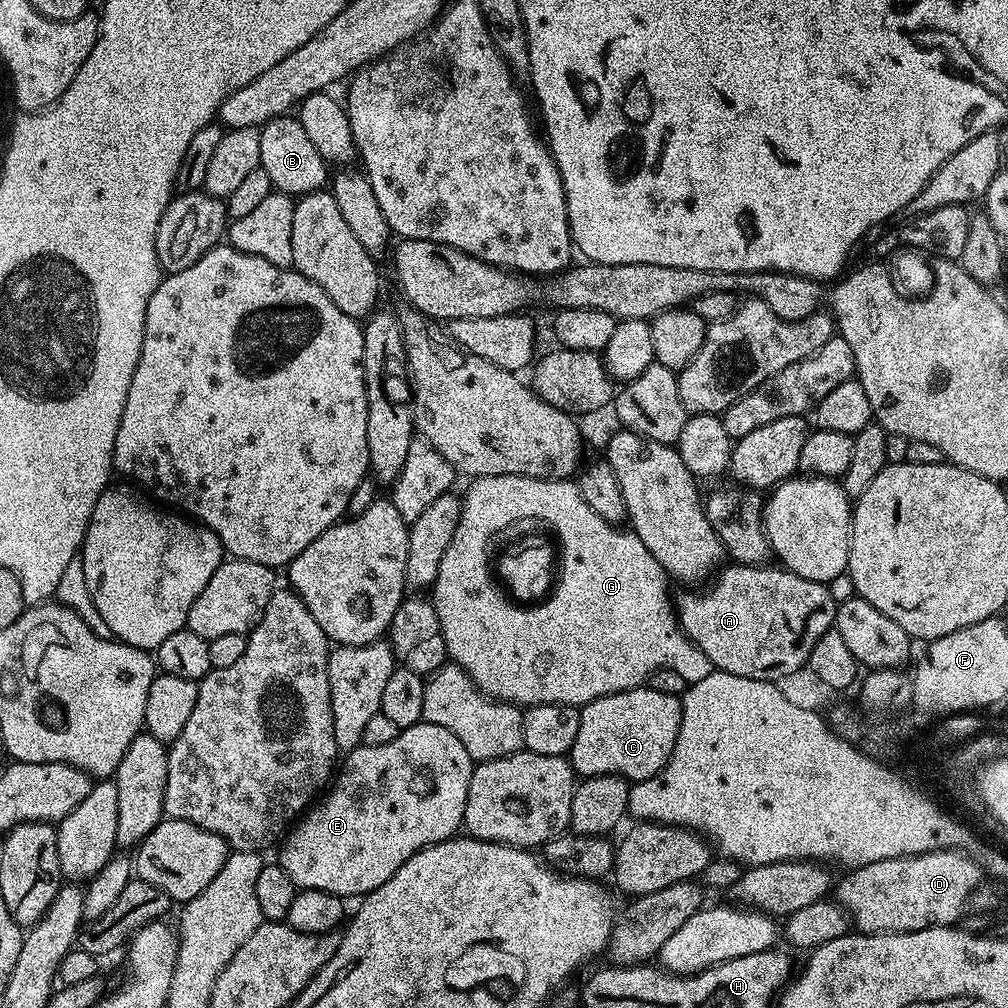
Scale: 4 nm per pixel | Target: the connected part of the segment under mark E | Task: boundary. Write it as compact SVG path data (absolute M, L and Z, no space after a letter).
M427 722L401 728L398 738L386 742L386 746L358 747L343 757L336 785L334 780L327 789L328 797L305 811L299 823L283 837L284 849L278 863L290 874L297 889L322 890L341 898L363 898L378 890L414 854L432 844L451 840L461 831L473 767L466 746L450 730Z

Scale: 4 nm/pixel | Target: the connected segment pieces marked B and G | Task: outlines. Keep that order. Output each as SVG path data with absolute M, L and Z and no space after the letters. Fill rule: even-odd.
M295 115L279 116L268 121L260 128L262 138L262 158L260 167L270 174L270 182L277 192L299 198L319 192L329 183L330 168L324 163L322 154L310 142L306 130L302 130L302 122Z
M478 476L469 484L472 485L469 486L468 493L463 493L462 496L462 514L458 518L458 530L454 530L454 538L450 538L450 546L446 546L446 554L442 554L442 566L438 566L438 578L432 583L430 599L438 614L438 622L442 626L442 634L451 663L463 668L465 674L476 683L476 687L485 696L491 696L493 700L502 700L506 704L517 706L534 704L583 706L603 696L647 685L649 678L659 668L678 670L678 674L682 674L682 678L686 678L689 686L702 682L702 678L711 674L714 669L710 658L706 658L706 654L702 654L702 650L698 650L696 643L680 629L680 624L676 621L674 600L671 595L668 597L670 577L664 571L664 567L654 558L654 554L650 554L650 550L646 550L646 546L639 540L635 532L606 522L606 518L598 518L598 514L594 514L594 510L590 510L590 502L586 502L586 498L582 498L579 483L575 479L543 480L527 476L525 480L496 480L493 476ZM520 516L524 516L529 522L541 520L550 531L560 535L561 549L559 548L559 551L562 553L562 563L558 568L558 579L555 581L550 595L531 606L521 606L509 599L505 589L499 583L496 583L495 580L488 580L490 569L484 568L484 564L488 564L488 540L492 540L492 532L496 532L496 528L504 528L504 524L512 524L512 520L520 520Z

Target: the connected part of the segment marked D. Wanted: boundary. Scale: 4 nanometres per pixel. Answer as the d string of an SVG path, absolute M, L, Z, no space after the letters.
M939 848L937 852L924 852L920 856L903 856L902 858L886 858L882 862L870 862L869 864L862 864L859 868L853 868L847 874L849 876L839 877L838 883L834 888L835 899L844 907L845 912L848 913L848 919L851 927L860 934L875 934L878 932L917 932L918 930L926 930L927 928L947 928L949 926L956 926L961 923L962 917L965 915L969 907L972 896L982 884L982 868L974 859L966 856L960 852L962 850L953 850L951 848Z

